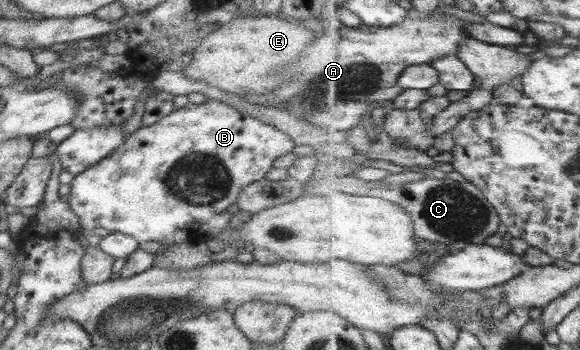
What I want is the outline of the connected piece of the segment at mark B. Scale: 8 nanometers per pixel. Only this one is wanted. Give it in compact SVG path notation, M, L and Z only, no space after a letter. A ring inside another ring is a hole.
M205 98L205 100L199 104L187 102L183 107L175 107L173 111L160 117L155 123L140 126L132 134L129 134L117 147L114 147L114 150L111 150L110 154L104 155L103 159L87 167L87 169L81 171L81 173L75 174L70 181L70 192L66 202L70 210L78 217L80 227L86 232L90 232L95 227L103 227L103 229L106 229L108 232L119 232L119 234L129 235L138 242L155 241L160 244L177 245L177 243L183 243L183 241L187 240L189 235L191 235L191 231L205 229L212 215L221 213L228 205L234 203L237 194L248 183L263 178L263 175L271 169L274 159L294 150L296 150L296 146L288 135L285 135L285 133L275 129L273 126L267 125L267 123L255 119L252 115L237 111L237 109L231 107L228 103L209 98ZM193 177L197 177L197 179L201 177L201 181L203 181L205 187L217 191L217 195L213 195L215 199L213 199L211 203L207 205L193 205L189 203L185 197L179 195L177 189L183 187L183 185L185 185L189 179L193 179Z

